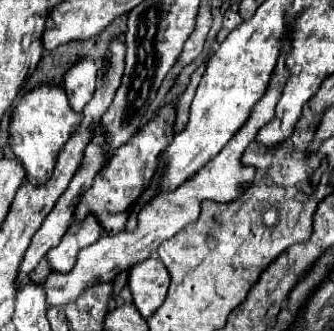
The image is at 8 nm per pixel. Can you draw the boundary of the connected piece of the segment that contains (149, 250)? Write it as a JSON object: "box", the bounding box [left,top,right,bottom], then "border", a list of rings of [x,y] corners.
{"box":[44,46,288,308],"border":[[[282,46],[282,56],[278,58],[274,76],[272,76],[270,86],[266,90],[266,96],[258,102],[258,106],[252,108],[250,118],[238,130],[238,134],[224,146],[224,150],[216,158],[212,158],[194,178],[186,180],[180,188],[176,188],[174,192],[168,192],[168,194],[160,194],[152,202],[144,204],[142,210],[138,212],[138,228],[134,232],[118,232],[114,236],[104,234],[94,246],[88,246],[78,254],[78,262],[70,272],[52,272],[44,282],[48,306],[56,306],[56,308],[66,306],[66,304],[74,302],[74,298],[78,298],[78,294],[82,294],[82,290],[86,290],[86,286],[94,286],[94,282],[112,282],[116,278],[116,274],[122,272],[124,268],[130,268],[132,264],[150,258],[164,240],[176,236],[188,224],[194,224],[198,220],[202,200],[210,198],[210,200],[218,200],[218,202],[230,202],[230,200],[240,196],[242,184],[248,184],[254,178],[254,168],[242,166],[240,158],[242,158],[246,146],[256,138],[256,132],[266,122],[270,122],[274,116],[274,106],[280,98],[282,84],[288,78],[288,70],[284,68],[286,54],[288,54],[288,48]]]}

